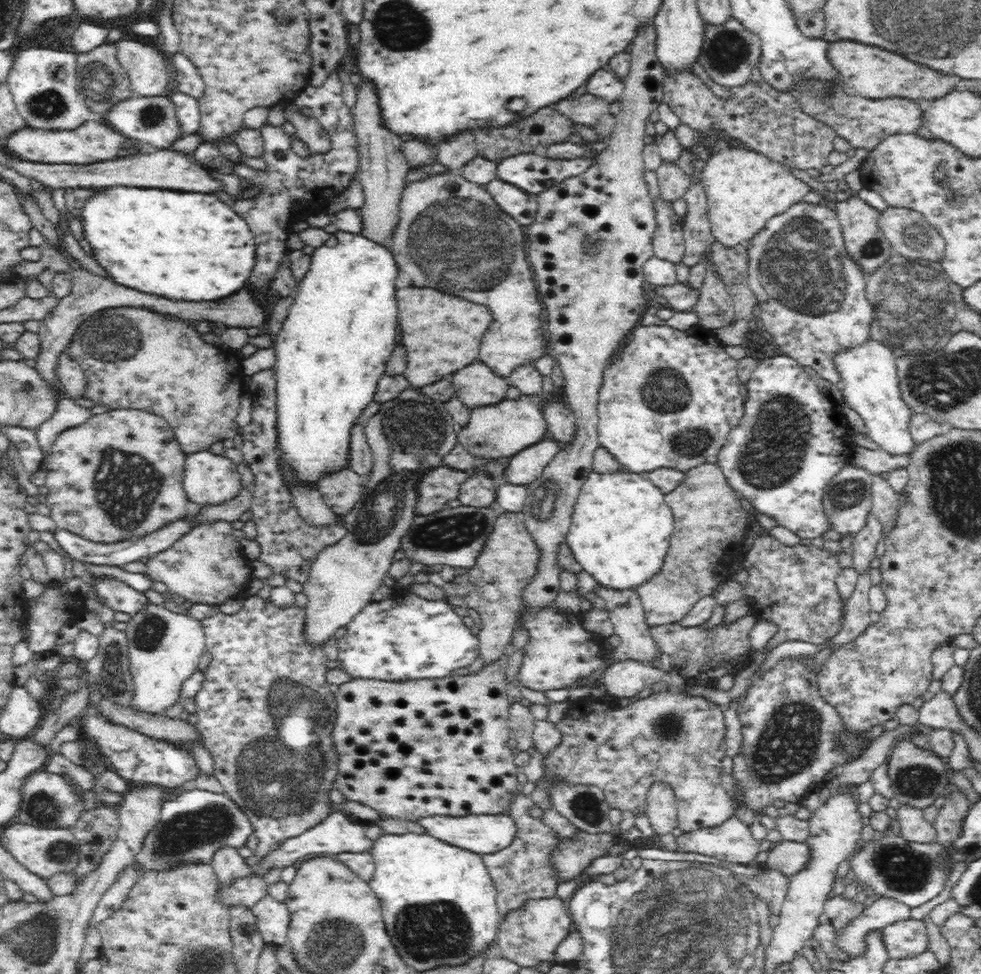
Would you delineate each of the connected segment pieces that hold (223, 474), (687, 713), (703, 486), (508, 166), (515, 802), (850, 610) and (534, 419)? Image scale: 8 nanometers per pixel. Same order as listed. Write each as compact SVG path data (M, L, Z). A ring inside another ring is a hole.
M200 451L187 455L184 461L182 488L190 502L218 506L238 496L241 476L228 457Z
M662 690L629 706L614 709L603 707L598 700L582 699L571 704L565 718L556 723L556 728L562 732L562 744L543 760L545 776L555 774L573 784L591 784L601 788L611 809L629 811L635 817L643 815L648 788L658 780L665 780L676 795L676 827L683 832L724 824L736 813L738 803L729 798L720 779L725 769L722 760L726 757L727 748L723 712L721 707L706 698Z
M717 463L699 464L688 470L684 480L665 495L665 501L674 517L674 530L667 555L660 572L634 588L642 601L650 628L679 623L701 598L713 594L715 588L724 584L730 576L732 565L746 553L744 540L748 540L748 512L738 502L736 490L731 487Z
M532 152L504 157L501 161L497 162L497 180L512 184L520 188L520 191L538 196L542 192L546 192L548 188L552 188L552 186L556 186L556 184L560 184L560 182L564 182L566 179L588 172L588 169L597 163L597 156L598 153L595 153L592 156L580 156L580 158L572 160L560 160L550 159L544 155L536 155Z
M519 791L512 799L507 813L516 823L514 840L506 848L492 854L483 854L483 863L497 888L497 909L500 923L508 913L518 910L527 900L556 896L558 883L552 878L552 867L548 863L548 852L556 846L555 832L542 819L532 818L528 810L534 806L531 796Z
M858 570L856 590L854 590L850 598L845 600L844 614L842 614L843 624L838 634L833 636L832 646L828 647L835 647L836 649L841 645L852 642L854 638L860 636L868 628L871 623L869 592L872 587L872 580L870 580L868 570L864 570L864 572Z
M521 395L517 399L504 399L497 404L472 408L468 424L456 427L458 443L464 445L472 456L498 461L506 460L524 448L546 439L546 419L540 407L545 395L537 397L538 402L532 401L531 396Z

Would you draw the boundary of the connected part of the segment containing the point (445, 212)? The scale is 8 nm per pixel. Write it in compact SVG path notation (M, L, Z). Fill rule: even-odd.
M448 173L407 184L401 195L399 222L392 230L388 244L400 270L411 278L411 286L440 288L440 292L452 292L452 296L462 296L490 308L494 320L482 338L480 360L506 378L518 367L534 364L550 350L548 332L542 332L542 301L538 302L536 275L533 274L531 261L528 261L527 230L526 226L520 225L500 209L484 186Z

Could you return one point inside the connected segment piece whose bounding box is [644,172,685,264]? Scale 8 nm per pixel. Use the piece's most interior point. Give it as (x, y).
(668, 244)

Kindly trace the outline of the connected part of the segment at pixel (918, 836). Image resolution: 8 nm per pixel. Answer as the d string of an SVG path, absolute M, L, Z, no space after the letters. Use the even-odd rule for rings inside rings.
M900 805L896 810L901 835L910 842L932 842L937 840L937 830L933 823L924 819L922 809L910 805Z

